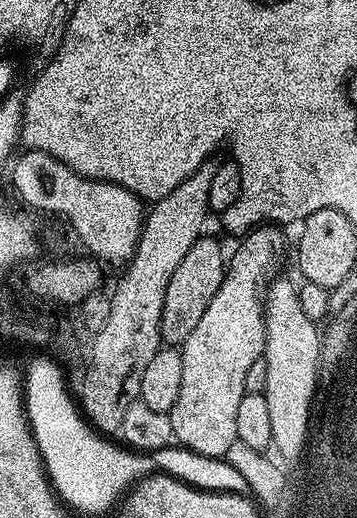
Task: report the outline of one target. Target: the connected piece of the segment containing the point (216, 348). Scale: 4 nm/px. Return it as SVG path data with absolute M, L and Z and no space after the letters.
M263 224L237 242L238 250L229 254L226 274L216 295L212 295L212 303L208 303L208 311L204 311L192 335L188 335L188 339L180 346L184 371L180 378L180 395L176 395L176 403L169 411L172 431L174 441L179 446L202 456L225 458L228 447L237 441L236 411L240 408L240 399L247 392L248 367L262 359L262 351L266 346L266 311L262 292L267 288L268 279L277 274L274 272L286 253L286 241L282 238L283 230L277 224Z

